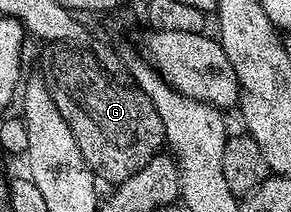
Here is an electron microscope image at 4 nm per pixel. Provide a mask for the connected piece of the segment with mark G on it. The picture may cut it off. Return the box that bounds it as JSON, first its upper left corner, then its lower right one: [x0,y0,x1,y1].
[40,42,166,186]

